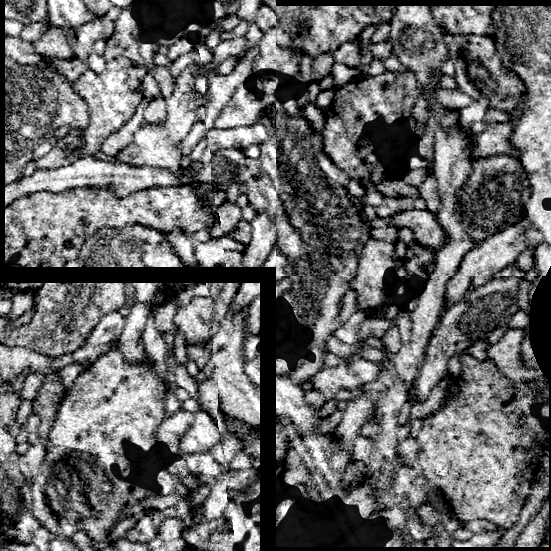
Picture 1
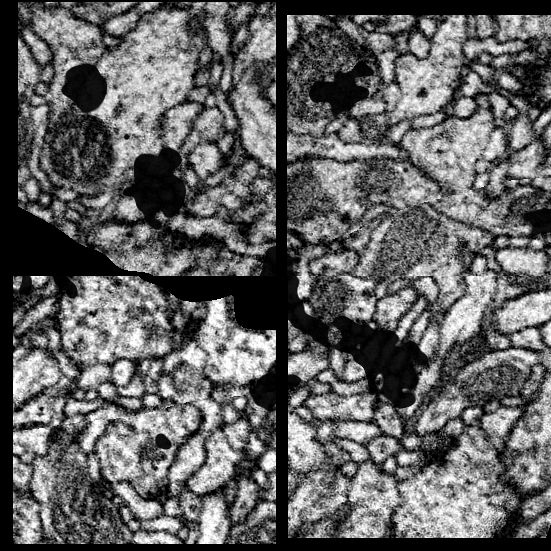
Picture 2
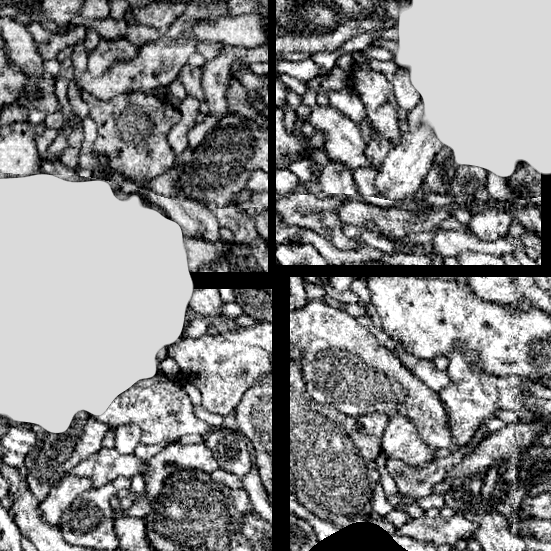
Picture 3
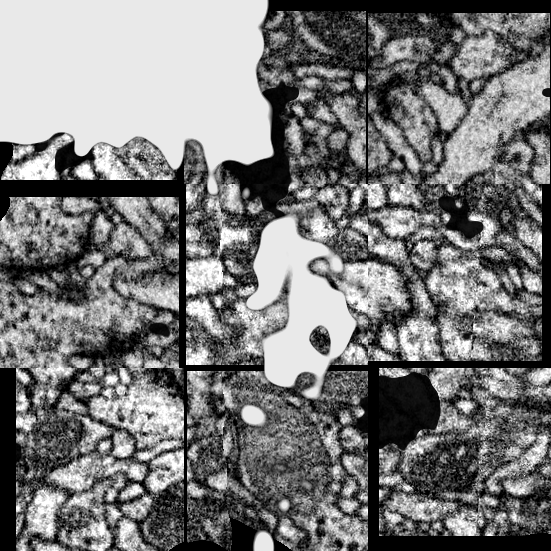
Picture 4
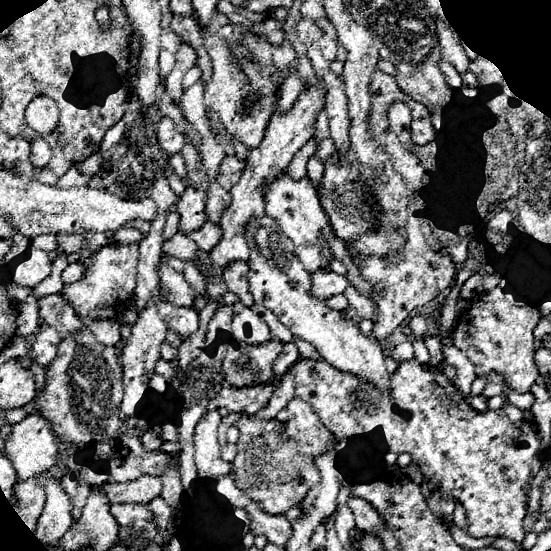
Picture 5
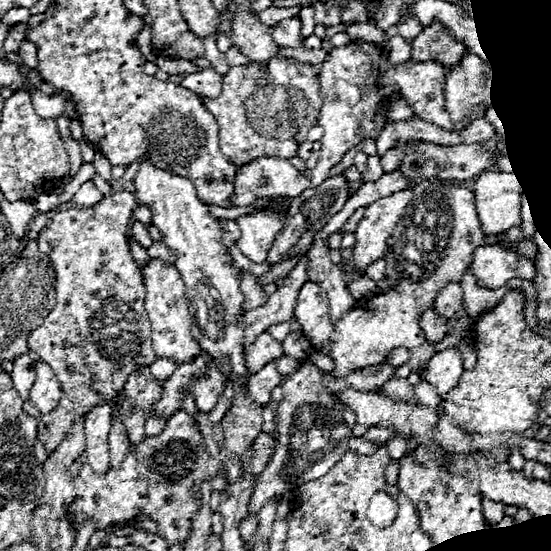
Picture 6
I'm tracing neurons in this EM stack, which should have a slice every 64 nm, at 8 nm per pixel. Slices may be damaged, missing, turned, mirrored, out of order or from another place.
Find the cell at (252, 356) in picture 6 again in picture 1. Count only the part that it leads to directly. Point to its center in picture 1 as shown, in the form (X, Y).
(254, 321)

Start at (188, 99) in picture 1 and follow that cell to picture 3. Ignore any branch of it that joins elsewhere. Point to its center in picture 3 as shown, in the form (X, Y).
(343, 366)

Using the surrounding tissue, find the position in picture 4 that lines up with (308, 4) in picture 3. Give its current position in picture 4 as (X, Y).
(350, 21)

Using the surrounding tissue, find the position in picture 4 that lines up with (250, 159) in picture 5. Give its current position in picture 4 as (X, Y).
(415, 276)

